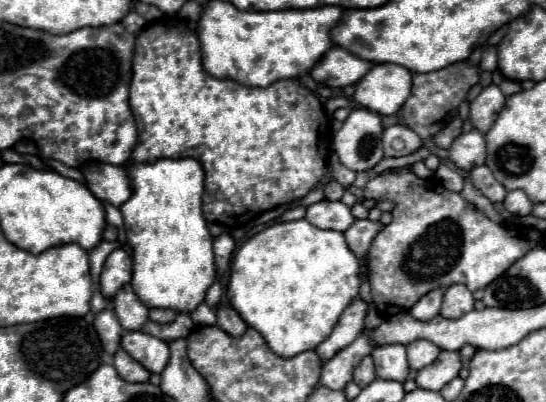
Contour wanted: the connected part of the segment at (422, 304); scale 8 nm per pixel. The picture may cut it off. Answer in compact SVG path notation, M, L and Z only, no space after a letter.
M435 288L431 292L427 292L411 310L409 314L415 318L415 320L421 320L421 322L427 322L431 318L435 318L441 310L441 300L443 300L443 288Z

